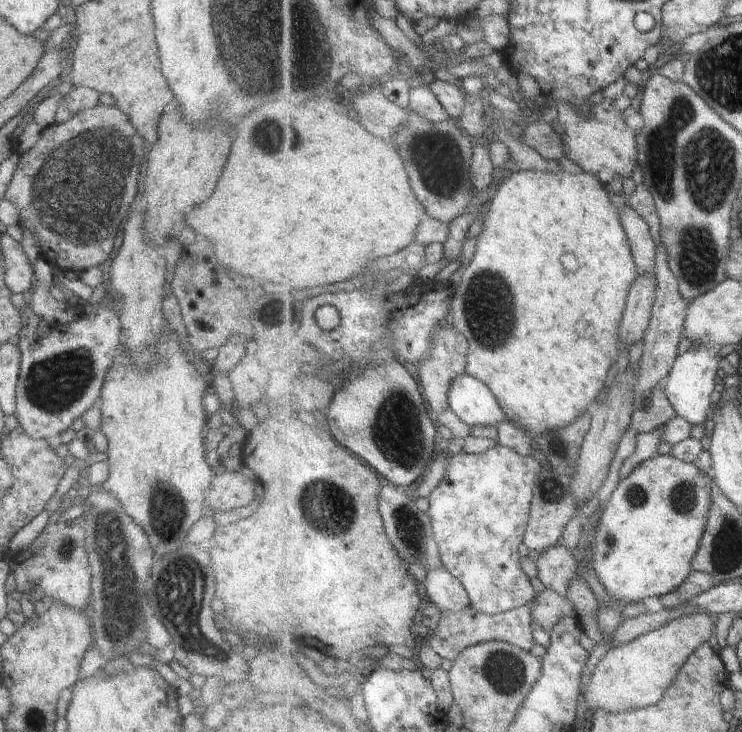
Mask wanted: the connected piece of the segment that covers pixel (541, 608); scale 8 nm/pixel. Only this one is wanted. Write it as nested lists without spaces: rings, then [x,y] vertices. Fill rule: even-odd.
[[[545,589],[529,606],[534,614],[536,627],[552,633],[562,618],[576,615],[574,602],[554,589]]]

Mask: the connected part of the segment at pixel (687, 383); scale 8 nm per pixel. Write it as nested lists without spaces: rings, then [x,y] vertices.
[[[702,345],[698,350],[690,350],[680,355],[674,368],[664,383],[665,392],[669,402],[676,413],[692,424],[707,424],[711,422],[712,413],[716,405],[712,403],[712,394],[721,390],[723,384],[722,354],[712,350],[709,346]]]

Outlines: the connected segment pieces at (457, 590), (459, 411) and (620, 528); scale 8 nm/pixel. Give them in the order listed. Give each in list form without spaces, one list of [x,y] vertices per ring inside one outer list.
[[[427,567],[425,587],[431,600],[445,611],[460,612],[471,605],[470,594],[464,583],[448,567]]]
[[[464,372],[450,392],[451,408],[470,427],[500,424],[507,416],[493,390],[480,378]]]
[[[661,453],[655,454],[647,461],[639,464],[627,477],[619,478],[619,484],[608,501],[606,510],[602,515],[599,527],[597,528],[598,542],[596,542],[593,562],[597,576],[611,596],[620,598],[626,606],[629,604],[643,604],[644,600],[647,598],[652,596],[666,596],[667,594],[678,590],[680,586],[690,578],[694,571],[694,558],[696,558],[696,554],[698,554],[698,550],[700,550],[700,546],[702,546],[702,540],[704,540],[704,534],[706,534],[708,528],[708,516],[710,516],[712,510],[712,486],[714,486],[714,480],[715,477],[713,473],[704,474],[704,472],[700,470],[698,464],[684,462],[684,460],[676,458],[673,454],[663,455]]]

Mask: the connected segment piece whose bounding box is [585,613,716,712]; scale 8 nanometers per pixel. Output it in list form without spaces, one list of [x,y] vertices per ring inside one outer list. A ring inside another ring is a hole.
[[[696,613],[678,617],[669,626],[654,628],[624,646],[610,648],[597,664],[587,684],[585,700],[596,712],[624,712],[648,708],[662,702],[666,690],[674,684],[678,674],[684,670],[689,658],[710,638],[716,636],[716,617],[710,613]]]

